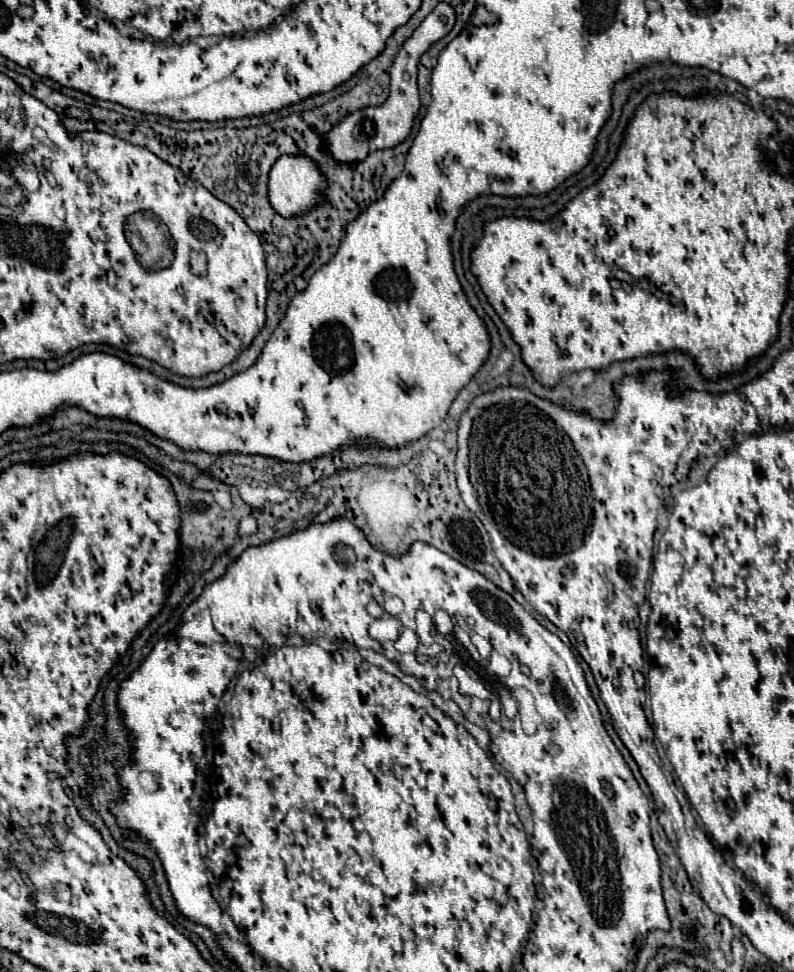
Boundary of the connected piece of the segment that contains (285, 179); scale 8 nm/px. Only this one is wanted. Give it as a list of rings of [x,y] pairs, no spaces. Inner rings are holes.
[[[299,155],[299,157],[279,157],[279,161],[275,161],[275,165],[269,173],[269,202],[273,209],[283,217],[293,217],[295,213],[303,213],[303,211],[311,209],[311,205],[324,201],[321,197],[321,189],[325,189],[326,184],[325,177],[317,171],[317,167],[311,159],[307,159],[303,155]],[[315,185],[321,185],[321,189],[317,189]]]

